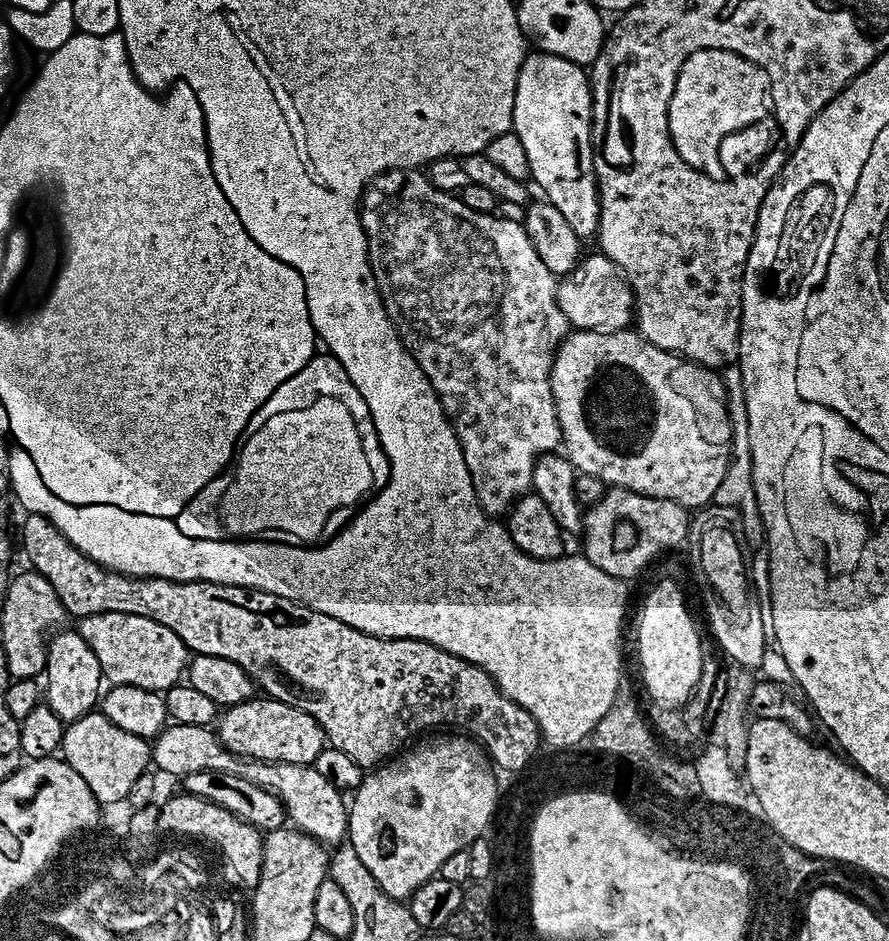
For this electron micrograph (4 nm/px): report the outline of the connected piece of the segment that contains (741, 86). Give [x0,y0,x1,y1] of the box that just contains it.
[667,48,768,180]

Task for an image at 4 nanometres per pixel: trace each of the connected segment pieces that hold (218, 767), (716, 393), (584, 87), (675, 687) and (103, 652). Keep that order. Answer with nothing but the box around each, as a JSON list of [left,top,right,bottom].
[[150,723,349,846],[552,330,732,510],[512,50,600,238],[636,580,704,706],[79,612,190,694]]

